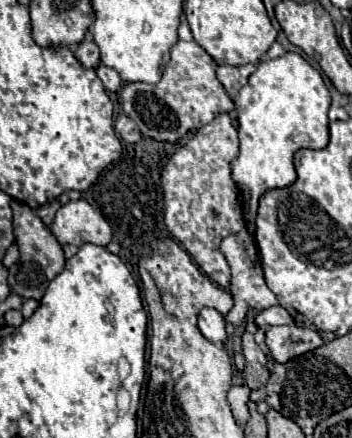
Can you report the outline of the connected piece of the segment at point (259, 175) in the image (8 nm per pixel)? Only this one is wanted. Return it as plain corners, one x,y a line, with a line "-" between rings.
287,52
281,58
261,62
235,98
239,156
231,162
231,178
237,182
243,218
251,236
255,236
255,212
263,192
285,188
295,182
293,154
301,148
327,146
329,104
331,96
321,74
297,52

